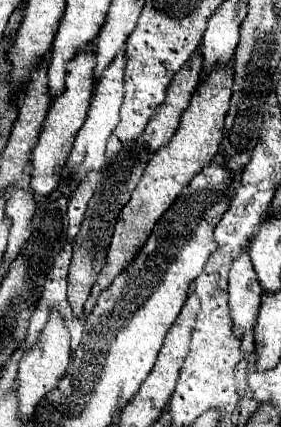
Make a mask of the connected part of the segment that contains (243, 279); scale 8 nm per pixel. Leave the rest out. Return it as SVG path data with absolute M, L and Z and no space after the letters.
M242 249L240 255L232 261L228 285L230 285L230 311L234 319L234 333L244 335L256 323L262 297L262 287L258 287L258 275L250 263L248 249Z

